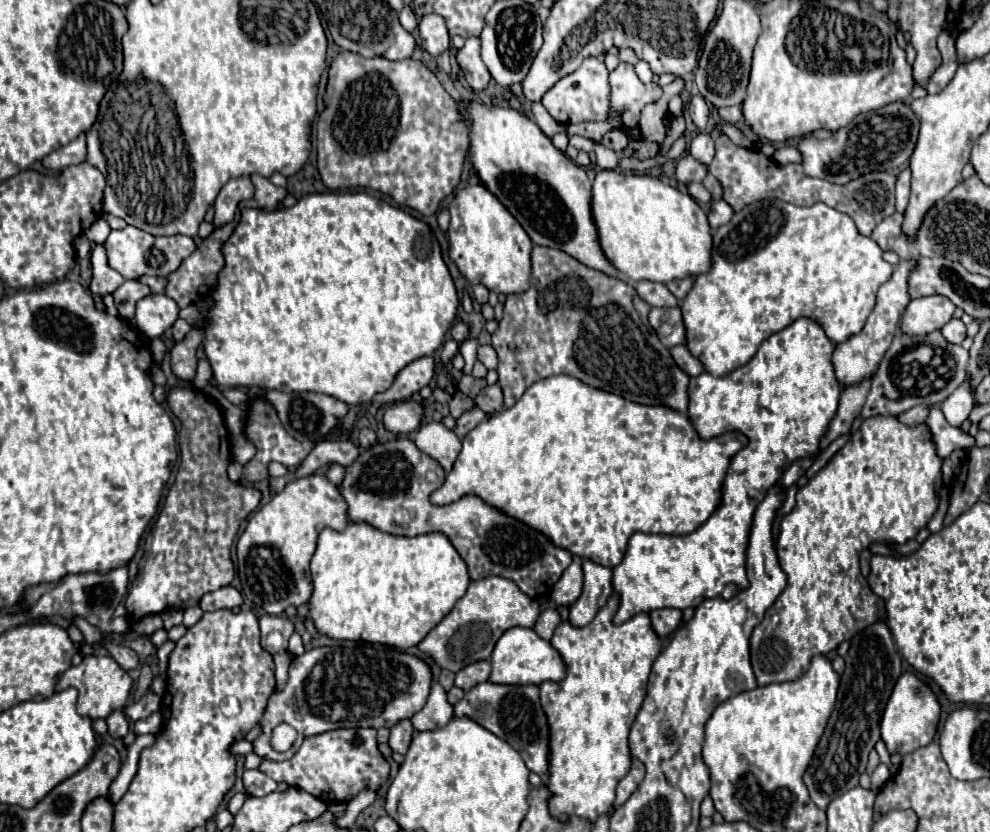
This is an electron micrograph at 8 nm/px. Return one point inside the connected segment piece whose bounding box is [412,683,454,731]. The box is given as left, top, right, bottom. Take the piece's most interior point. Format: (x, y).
(437, 712)

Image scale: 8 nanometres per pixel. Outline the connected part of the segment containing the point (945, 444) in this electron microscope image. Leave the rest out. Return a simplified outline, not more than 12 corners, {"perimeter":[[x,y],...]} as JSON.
{"perimeter":[[940,407],[924,421],[940,459],[972,449],[974,439],[950,427]]}

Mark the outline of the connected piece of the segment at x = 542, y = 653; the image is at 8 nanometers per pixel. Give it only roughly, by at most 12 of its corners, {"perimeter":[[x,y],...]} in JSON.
{"perimeter":[[526,627],[498,639],[490,681],[560,683],[558,651]]}

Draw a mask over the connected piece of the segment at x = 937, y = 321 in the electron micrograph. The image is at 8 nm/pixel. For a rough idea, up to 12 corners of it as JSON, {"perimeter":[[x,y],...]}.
{"perimeter":[[946,297],[912,299],[900,331],[922,337],[942,329],[954,315]]}

